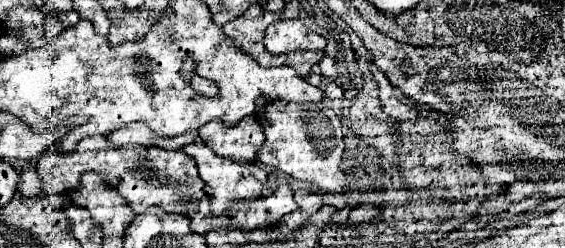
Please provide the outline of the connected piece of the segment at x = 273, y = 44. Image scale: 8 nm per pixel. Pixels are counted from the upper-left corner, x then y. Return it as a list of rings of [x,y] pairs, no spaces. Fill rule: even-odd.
[[[283,19],[269,25],[264,45],[269,53],[283,55],[297,49],[321,51],[325,49],[327,41],[321,35],[313,33],[301,19]]]

